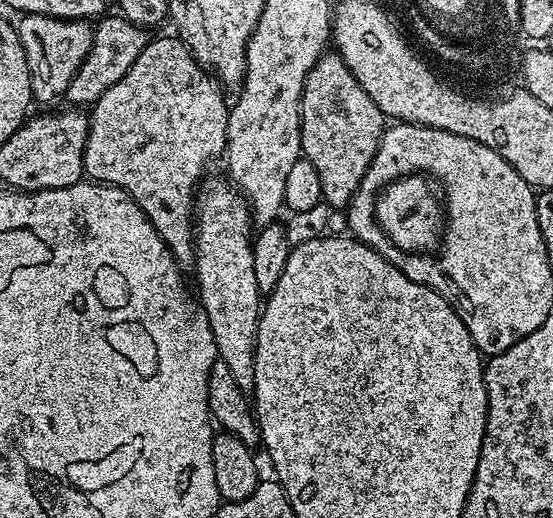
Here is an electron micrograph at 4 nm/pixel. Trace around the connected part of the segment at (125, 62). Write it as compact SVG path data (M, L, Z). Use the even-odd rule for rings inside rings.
M102 16L97 19L96 25L93 27L92 48L80 64L76 76L72 76L66 89L65 101L70 101L67 103L73 104L75 107L86 108L98 102L100 96L104 92L108 92L108 88L112 88L112 84L116 84L116 80L120 80L124 76L124 72L128 72L128 68L132 68L132 64L136 64L136 56L140 56L140 52L144 52L146 47L147 27L132 24L121 16L110 17Z

